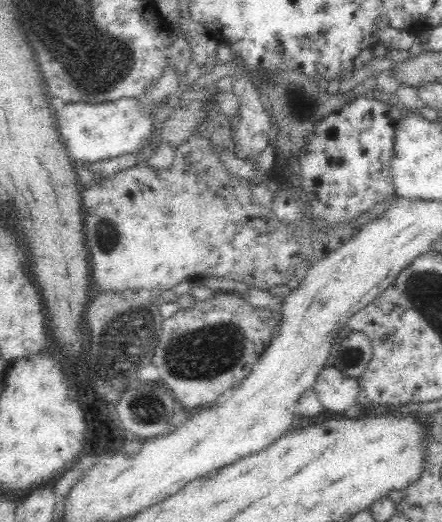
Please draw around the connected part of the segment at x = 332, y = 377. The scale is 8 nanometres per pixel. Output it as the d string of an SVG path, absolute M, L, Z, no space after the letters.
M325 366L313 387L324 410L344 415L358 409L358 379L343 374L334 366Z

